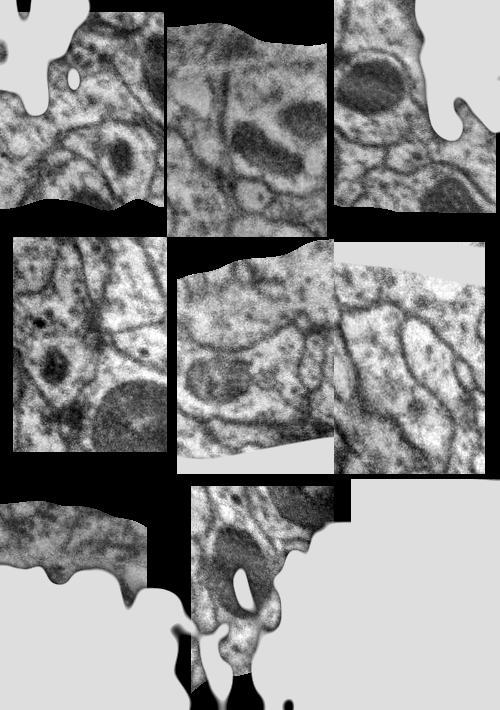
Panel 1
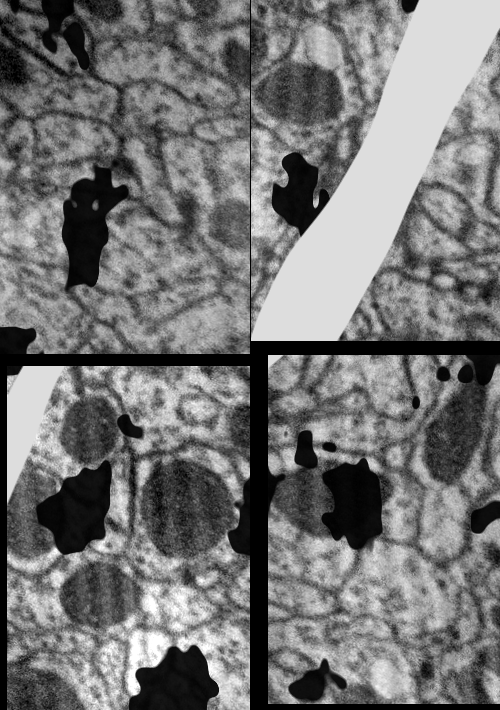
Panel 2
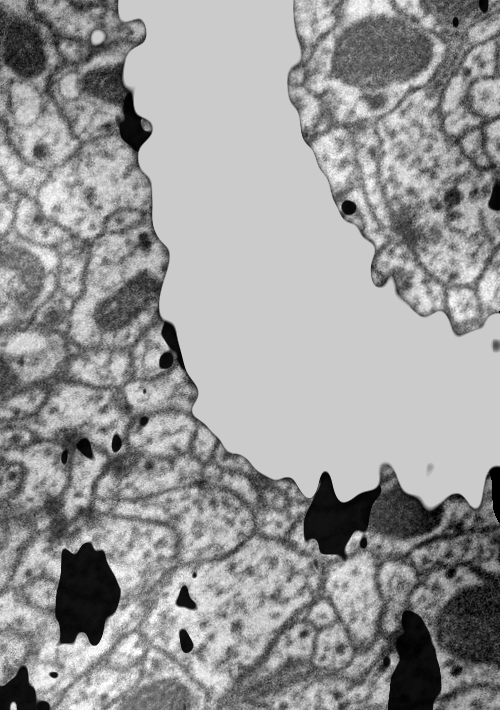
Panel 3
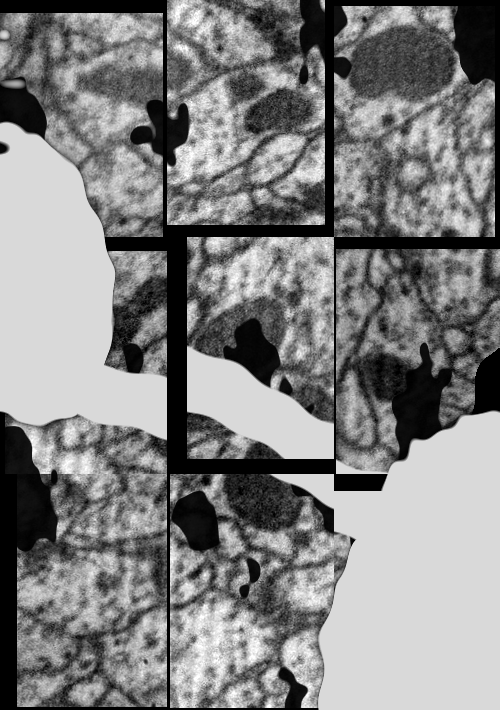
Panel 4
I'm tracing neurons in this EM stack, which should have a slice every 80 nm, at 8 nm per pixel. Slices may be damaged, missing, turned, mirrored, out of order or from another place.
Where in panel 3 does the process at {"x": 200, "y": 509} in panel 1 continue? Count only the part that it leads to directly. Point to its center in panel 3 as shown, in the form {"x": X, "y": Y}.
{"x": 350, "y": 587}

